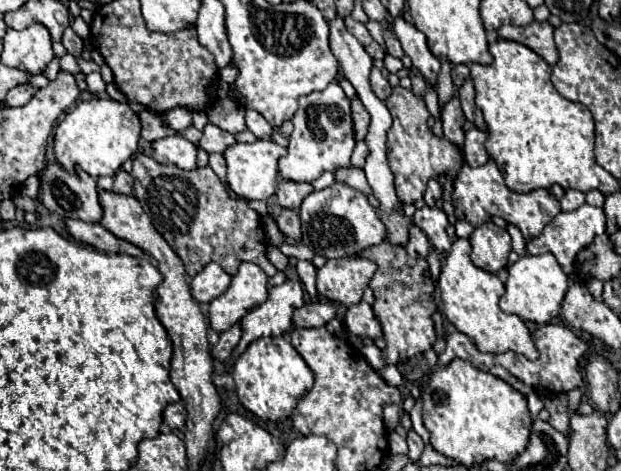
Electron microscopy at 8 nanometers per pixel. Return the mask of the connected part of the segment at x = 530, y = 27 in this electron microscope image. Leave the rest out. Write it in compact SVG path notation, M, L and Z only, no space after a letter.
M533 20L527 26L507 24L507 26L501 26L497 30L497 36L501 40L513 40L513 42L519 42L519 44L531 48L549 66L555 66L555 62L559 60L559 54L555 50L555 42L553 42L553 26L549 22Z

